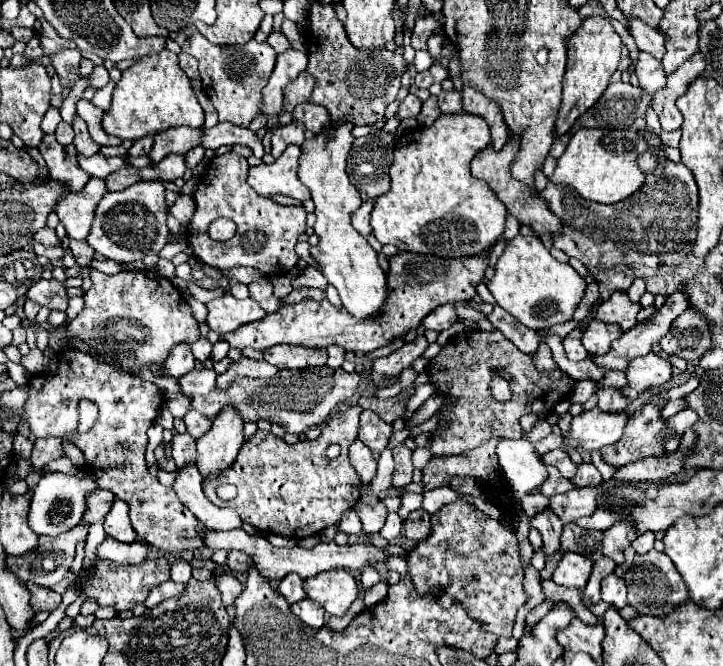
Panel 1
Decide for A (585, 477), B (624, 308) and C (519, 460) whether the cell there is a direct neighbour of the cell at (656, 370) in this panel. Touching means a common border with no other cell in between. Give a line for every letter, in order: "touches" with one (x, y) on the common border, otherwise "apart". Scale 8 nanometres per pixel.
A: apart
B: apart
C: apart

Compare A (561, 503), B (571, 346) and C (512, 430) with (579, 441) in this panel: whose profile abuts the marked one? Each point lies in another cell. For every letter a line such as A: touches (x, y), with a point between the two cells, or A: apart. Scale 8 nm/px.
A: apart
B: apart
C: apart

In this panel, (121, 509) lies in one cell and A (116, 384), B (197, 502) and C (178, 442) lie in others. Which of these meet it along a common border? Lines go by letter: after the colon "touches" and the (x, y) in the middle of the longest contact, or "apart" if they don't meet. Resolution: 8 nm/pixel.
A: touches (128, 515)
B: apart
C: apart

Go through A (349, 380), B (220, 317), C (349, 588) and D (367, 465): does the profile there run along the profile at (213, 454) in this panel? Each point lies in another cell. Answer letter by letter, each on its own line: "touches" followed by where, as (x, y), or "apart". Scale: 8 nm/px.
A: touches (235, 410)
B: apart
C: apart
D: apart

